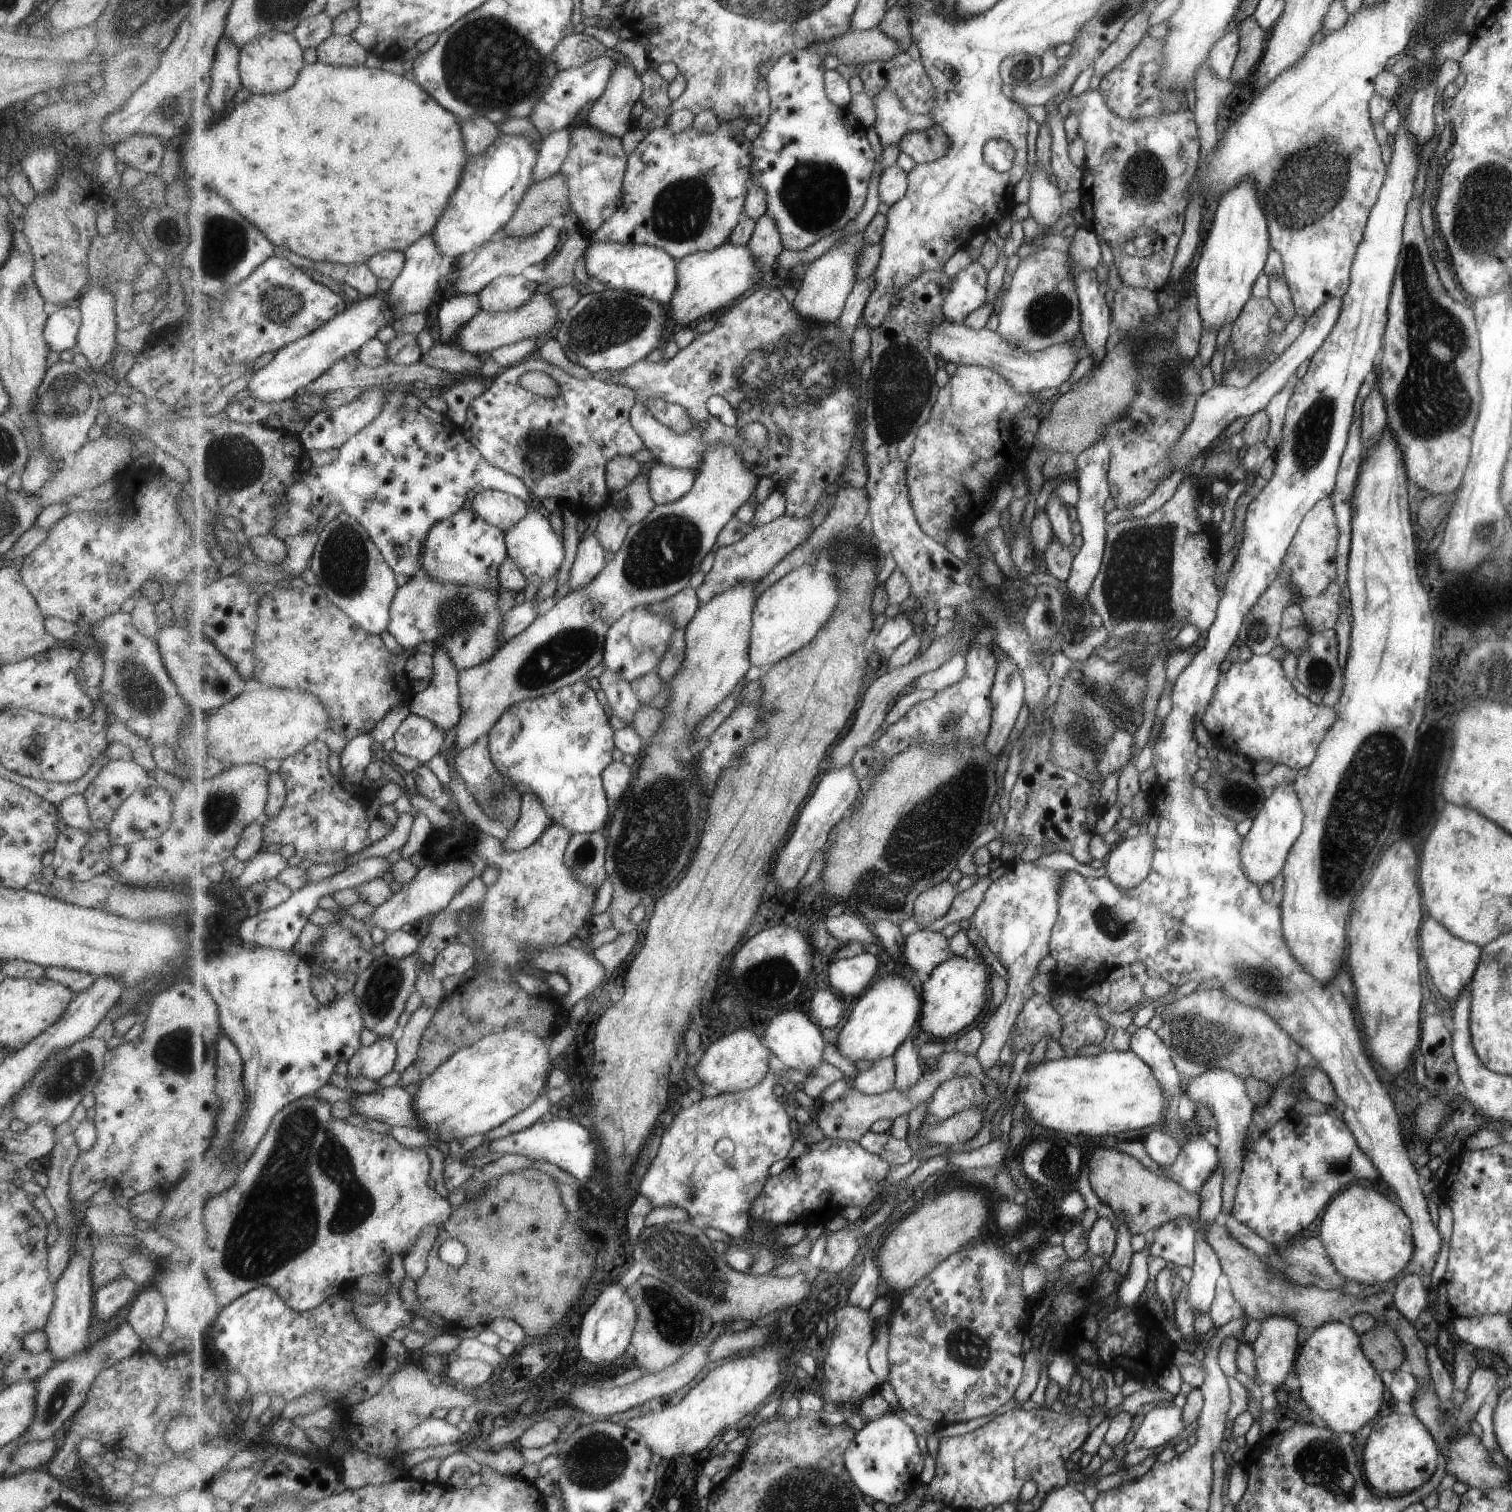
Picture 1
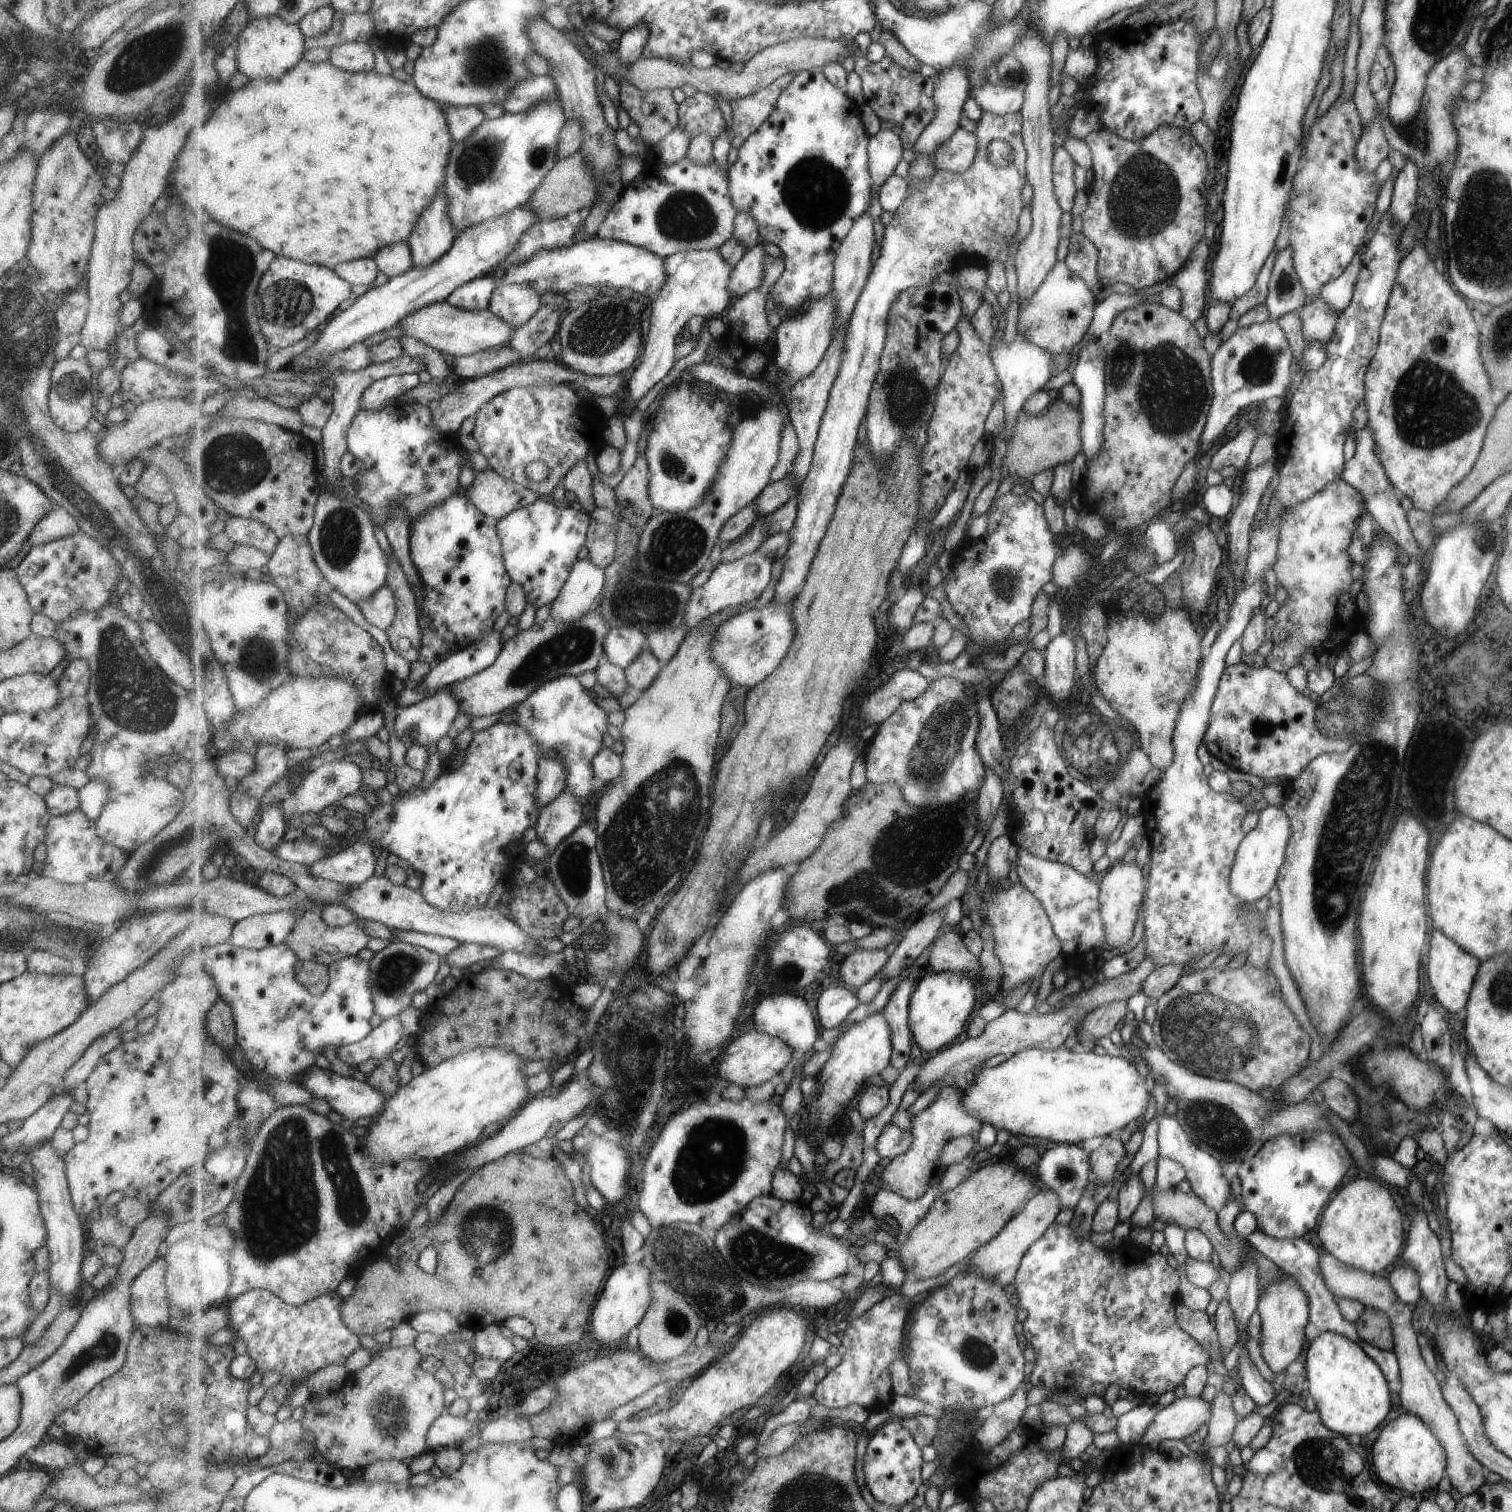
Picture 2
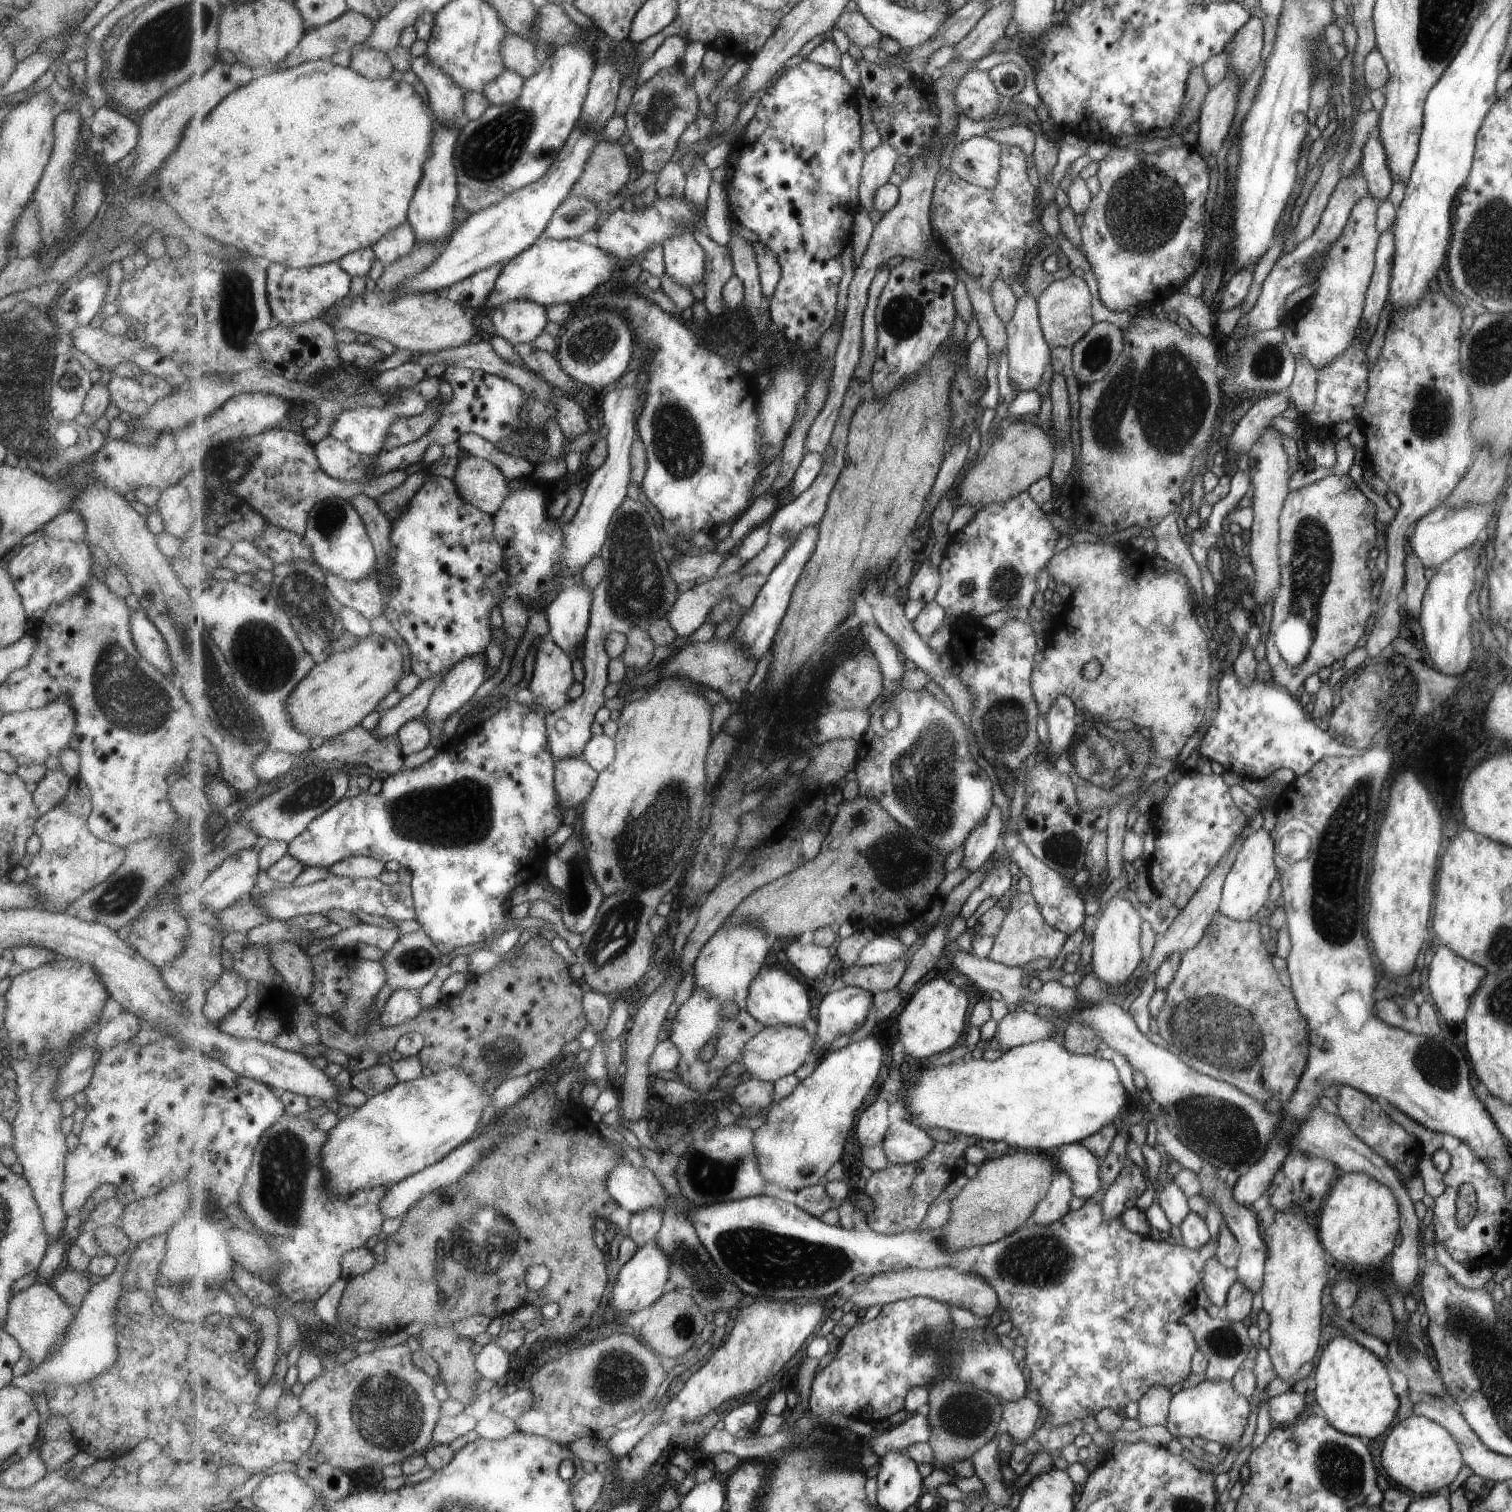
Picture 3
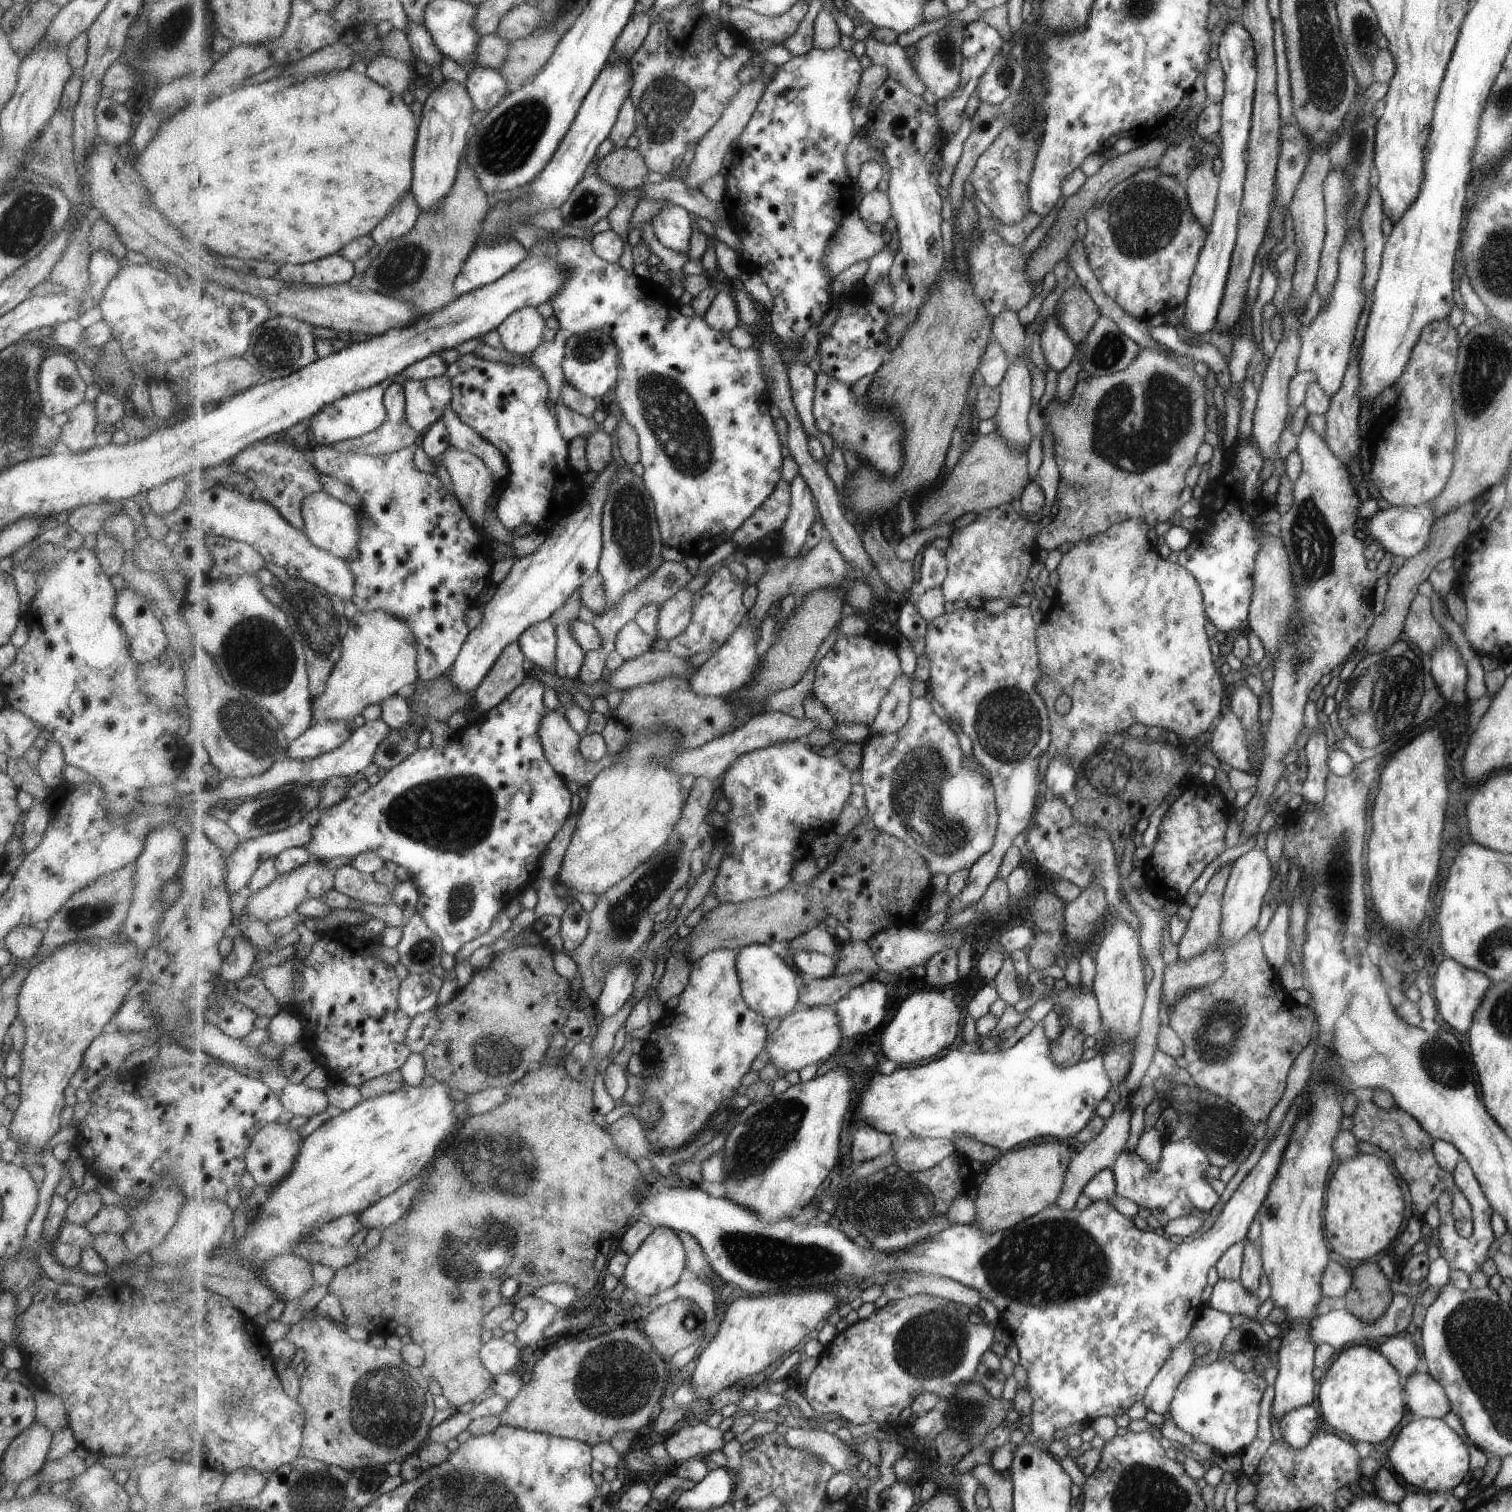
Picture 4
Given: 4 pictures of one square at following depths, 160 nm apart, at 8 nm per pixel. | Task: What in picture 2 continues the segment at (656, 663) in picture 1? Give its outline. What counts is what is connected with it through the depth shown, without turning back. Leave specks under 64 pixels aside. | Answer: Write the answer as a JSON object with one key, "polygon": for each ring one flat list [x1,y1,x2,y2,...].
{"polygon":[[637,625,635,628,630,627,611,628,604,644,605,657,625,670,637,660,648,642,648,635,640,631]]}

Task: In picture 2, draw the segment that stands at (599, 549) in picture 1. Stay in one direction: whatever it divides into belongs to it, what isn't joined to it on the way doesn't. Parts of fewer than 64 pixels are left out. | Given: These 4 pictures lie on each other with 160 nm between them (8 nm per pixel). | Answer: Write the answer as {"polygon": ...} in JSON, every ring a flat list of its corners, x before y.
{"polygon":[[589,557,580,560,552,602,549,616,560,623,574,625,594,608,605,583,605,569,599,568]]}

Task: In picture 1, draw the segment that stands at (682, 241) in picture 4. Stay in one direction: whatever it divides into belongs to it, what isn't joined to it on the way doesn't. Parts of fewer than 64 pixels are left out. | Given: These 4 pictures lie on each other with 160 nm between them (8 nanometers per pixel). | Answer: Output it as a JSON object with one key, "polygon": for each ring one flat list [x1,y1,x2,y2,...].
{"polygon":[[731,242,710,251,691,253,678,262,679,285,669,303,669,314,671,320,682,324,683,327,691,326,693,322,696,324,715,310,735,302,744,290,749,290,757,283,756,274,760,273,752,250,747,245,734,245]]}

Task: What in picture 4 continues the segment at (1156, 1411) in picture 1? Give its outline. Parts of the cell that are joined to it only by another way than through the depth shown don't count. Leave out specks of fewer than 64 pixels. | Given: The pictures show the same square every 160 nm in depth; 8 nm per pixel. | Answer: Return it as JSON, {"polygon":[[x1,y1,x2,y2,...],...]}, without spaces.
{"polygon":[[1220,1356,1210,1364,1191,1367,1183,1375,1169,1402,1169,1416,1193,1442,1208,1444,1222,1458,1239,1458,1257,1432,1259,1400,1265,1388,1263,1377,1253,1368,1242,1371]]}

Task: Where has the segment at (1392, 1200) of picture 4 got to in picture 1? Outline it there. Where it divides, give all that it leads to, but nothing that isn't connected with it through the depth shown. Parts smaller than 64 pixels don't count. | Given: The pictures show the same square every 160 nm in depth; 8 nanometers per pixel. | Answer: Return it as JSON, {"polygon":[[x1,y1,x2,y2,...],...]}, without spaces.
{"polygon":[[1359,1184,1346,1187,1333,1198,1333,1202,1329,1202,1321,1218,1317,1238,1328,1252,1337,1274,1341,1274,1341,1278,1352,1286,1384,1285,1393,1278,1400,1278,1415,1250,1412,1222,1408,1215,1401,1212,1391,1200,1381,1196,1381,1192]]}

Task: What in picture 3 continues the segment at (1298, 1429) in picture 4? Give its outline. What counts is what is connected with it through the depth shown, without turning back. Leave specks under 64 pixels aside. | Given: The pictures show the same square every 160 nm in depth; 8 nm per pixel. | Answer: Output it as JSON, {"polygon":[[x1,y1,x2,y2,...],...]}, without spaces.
{"polygon":[[1285,1391,1267,1400,1268,1414,1277,1425,1293,1424,1300,1414,1308,1411,1307,1395]]}

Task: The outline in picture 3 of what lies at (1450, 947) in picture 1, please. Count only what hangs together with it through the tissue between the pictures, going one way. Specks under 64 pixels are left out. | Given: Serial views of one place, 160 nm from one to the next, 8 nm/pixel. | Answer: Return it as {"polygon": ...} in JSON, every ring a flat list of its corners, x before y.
{"polygon":[[1435,944,1435,952,1431,954,1429,962,1429,974,1427,974,1427,988,1433,1005,1438,1010,1438,1014,1445,1020,1452,1021,1454,1024,1461,1024,1468,1014,1468,1004,1472,994,1479,988,1487,971,1479,965,1469,962,1455,954,1449,947]]}

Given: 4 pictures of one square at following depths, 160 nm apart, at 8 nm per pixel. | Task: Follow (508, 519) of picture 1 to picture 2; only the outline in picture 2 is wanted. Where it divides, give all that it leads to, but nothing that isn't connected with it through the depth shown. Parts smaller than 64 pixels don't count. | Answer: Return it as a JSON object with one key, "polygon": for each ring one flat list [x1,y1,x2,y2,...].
{"polygon":[[495,469,475,472,474,480,465,492,483,514,498,521,539,498,534,490,502,477]]}

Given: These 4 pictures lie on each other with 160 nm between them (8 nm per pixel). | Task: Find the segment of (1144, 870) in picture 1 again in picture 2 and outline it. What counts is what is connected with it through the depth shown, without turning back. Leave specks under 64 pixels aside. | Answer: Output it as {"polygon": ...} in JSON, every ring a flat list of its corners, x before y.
{"polygon":[[1119,860,1108,867,1099,886,1100,917,1103,920,1103,928,1107,932,1109,950,1121,948,1131,938,1135,914,1138,914,1139,902,1144,897,1143,890,1146,886,1143,886,1143,874,1141,874,1141,869,1135,866,1134,861,1123,864]]}

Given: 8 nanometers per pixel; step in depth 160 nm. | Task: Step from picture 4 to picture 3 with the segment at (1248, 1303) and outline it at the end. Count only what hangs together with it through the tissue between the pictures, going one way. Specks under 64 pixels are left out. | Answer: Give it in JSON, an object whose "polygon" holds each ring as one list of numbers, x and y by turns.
{"polygon":[[1213,1256,1203,1265,1202,1286,1210,1304,1218,1306,1221,1310,1226,1303,1229,1287,1236,1281,1237,1273,1230,1268,1221,1266]]}

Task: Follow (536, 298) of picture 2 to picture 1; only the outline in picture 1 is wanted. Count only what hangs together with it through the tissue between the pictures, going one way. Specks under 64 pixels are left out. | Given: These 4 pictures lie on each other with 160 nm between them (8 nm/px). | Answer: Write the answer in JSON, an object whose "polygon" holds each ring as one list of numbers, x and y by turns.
{"polygon":[[523,275,496,278,479,293,481,308,488,313,517,310,533,298,539,285]]}

